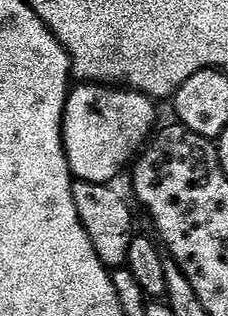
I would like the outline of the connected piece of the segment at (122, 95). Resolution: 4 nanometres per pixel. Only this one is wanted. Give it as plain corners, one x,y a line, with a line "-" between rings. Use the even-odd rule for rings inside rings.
88,82
76,85
65,104
62,124
70,173
81,181
112,183
112,179
130,165
154,135
158,127
156,107
158,105
152,96
144,96
141,92
120,86

